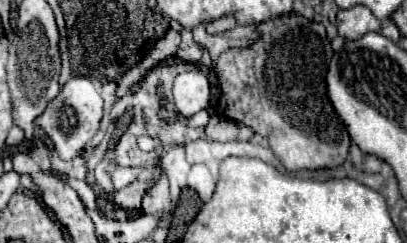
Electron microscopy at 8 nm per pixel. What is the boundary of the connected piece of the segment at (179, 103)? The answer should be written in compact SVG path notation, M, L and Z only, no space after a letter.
M181 72L173 82L173 102L175 110L191 118L199 110L209 106L209 80L203 72Z

